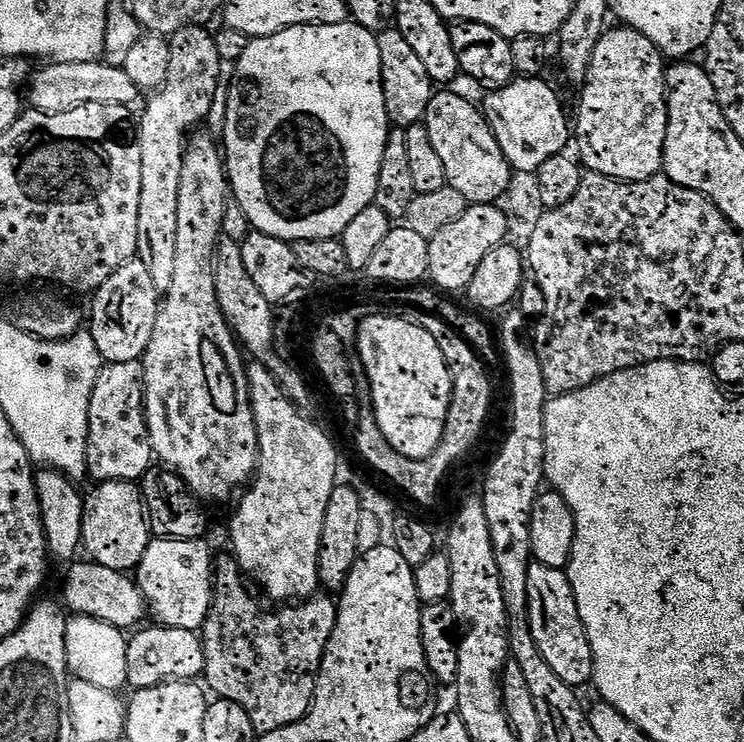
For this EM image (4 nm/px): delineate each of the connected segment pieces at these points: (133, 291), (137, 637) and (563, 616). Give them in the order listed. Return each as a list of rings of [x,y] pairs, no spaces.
[[[143,259],[122,266],[96,293],[92,304],[90,333],[108,364],[143,361],[154,338],[156,323],[162,311],[162,288],[156,285],[153,269]]]
[[[161,624],[154,626],[139,629],[127,641],[127,685],[134,690],[144,690],[169,680],[201,677],[205,668],[203,639],[197,633],[182,630],[181,627],[166,627]]]
[[[544,562],[533,563],[531,568],[531,582],[544,618],[544,630],[538,634],[540,652],[547,660],[556,674],[563,681],[575,688],[588,683],[595,675],[592,646],[589,642],[588,632],[581,620],[576,595],[573,586],[567,578],[567,573],[559,568],[552,568]]]

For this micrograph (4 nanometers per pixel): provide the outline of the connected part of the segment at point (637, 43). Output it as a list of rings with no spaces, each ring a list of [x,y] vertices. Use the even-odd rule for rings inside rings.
[[[627,26],[604,33],[588,65],[584,108],[592,112],[588,120],[588,152],[592,157],[587,167],[600,176],[609,176],[629,184],[654,180],[664,166],[664,147],[668,141],[668,90],[666,87],[666,57],[650,38]]]

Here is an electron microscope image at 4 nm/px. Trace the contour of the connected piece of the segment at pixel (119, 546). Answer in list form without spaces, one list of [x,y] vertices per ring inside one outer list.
[[[107,480],[101,481],[96,487],[98,487],[90,496],[85,499],[84,512],[83,512],[83,538],[81,540],[85,553],[88,552],[89,556],[95,563],[106,568],[112,568],[114,571],[129,573],[135,571],[137,565],[140,564],[142,558],[145,556],[146,550],[149,548],[152,541],[151,521],[149,517],[149,511],[145,503],[145,495],[143,489],[140,490],[140,486],[135,481],[118,481],[118,480]]]

